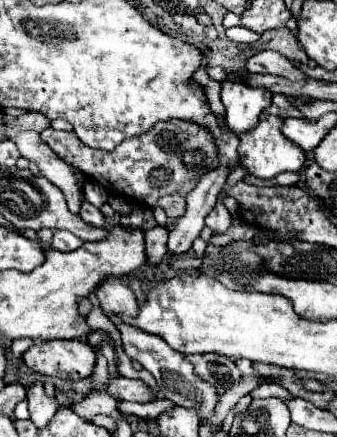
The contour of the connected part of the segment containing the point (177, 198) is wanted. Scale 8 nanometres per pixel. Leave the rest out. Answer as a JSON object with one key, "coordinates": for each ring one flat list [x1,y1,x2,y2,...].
{"coordinates":[[177,119,157,123,147,133,123,141,113,151,91,149,75,133,55,131,51,127,41,133,41,139,65,163,83,171,107,191,133,197,139,203,159,203,169,219,177,219,185,213,185,197,197,185,199,177,219,167,213,135,195,123]]}

